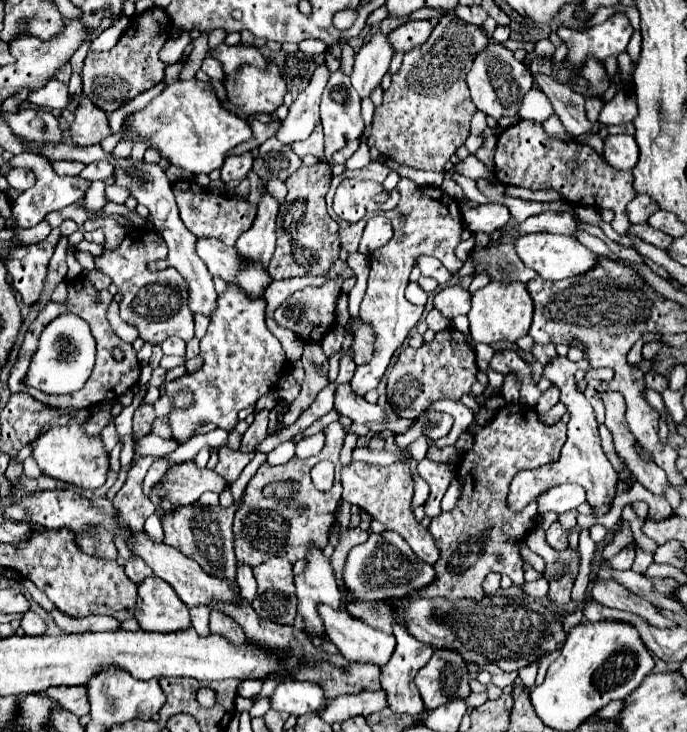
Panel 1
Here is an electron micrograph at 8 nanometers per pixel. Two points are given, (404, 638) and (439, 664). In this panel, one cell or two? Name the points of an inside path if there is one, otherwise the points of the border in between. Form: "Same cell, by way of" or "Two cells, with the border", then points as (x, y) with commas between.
Two cells, with the border (424, 709), (424, 702), (414, 679), (417, 672), (429, 662), (434, 649)

